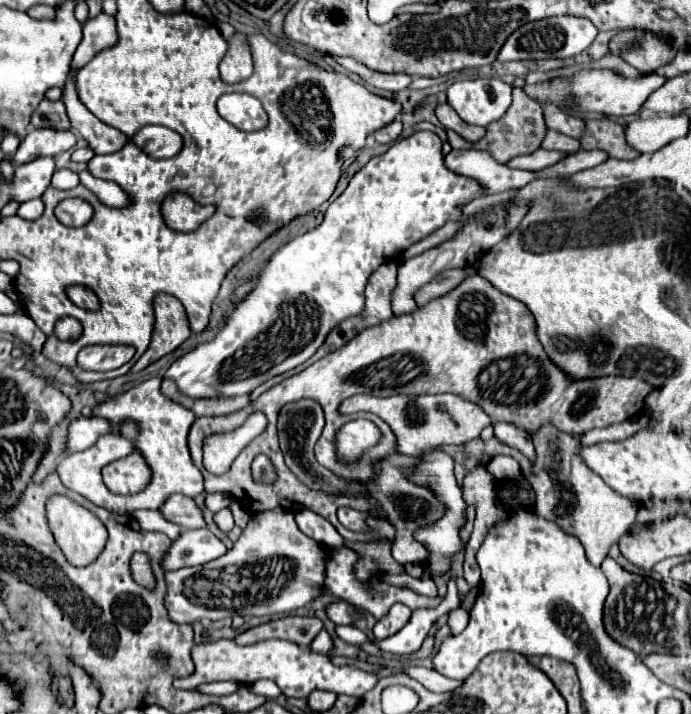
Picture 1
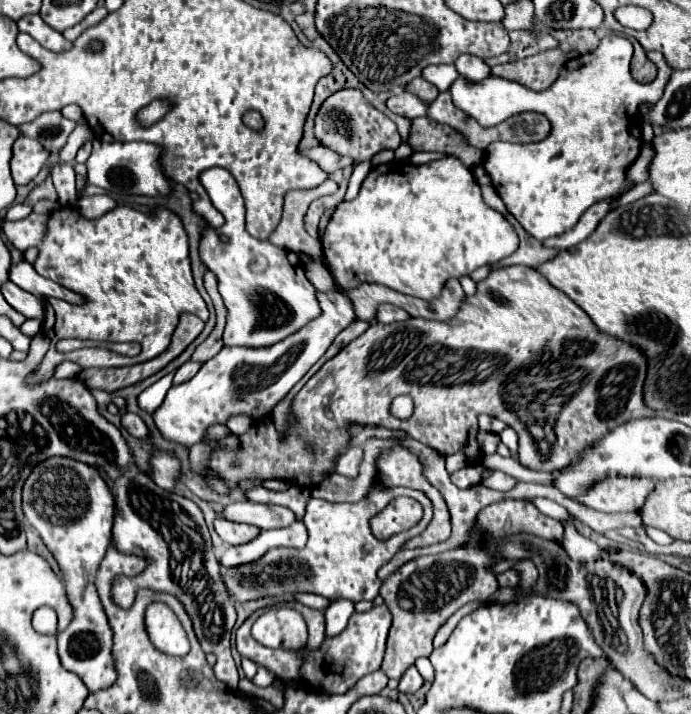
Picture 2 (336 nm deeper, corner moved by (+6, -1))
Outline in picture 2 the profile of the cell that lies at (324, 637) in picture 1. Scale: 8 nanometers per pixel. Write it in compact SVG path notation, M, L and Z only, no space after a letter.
M340 599L340 601L332 601L330 607L326 609L326 635L338 635L340 629L346 627L350 615L354 613L354 603L348 599Z

